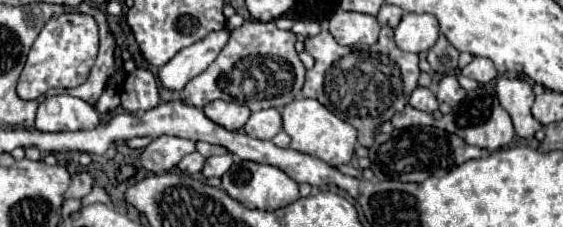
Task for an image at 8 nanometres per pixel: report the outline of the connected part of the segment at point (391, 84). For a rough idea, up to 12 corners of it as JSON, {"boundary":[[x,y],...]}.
{"boundary":[[383,27],[369,47],[305,39],[317,99],[371,145],[409,101],[419,57]]}

